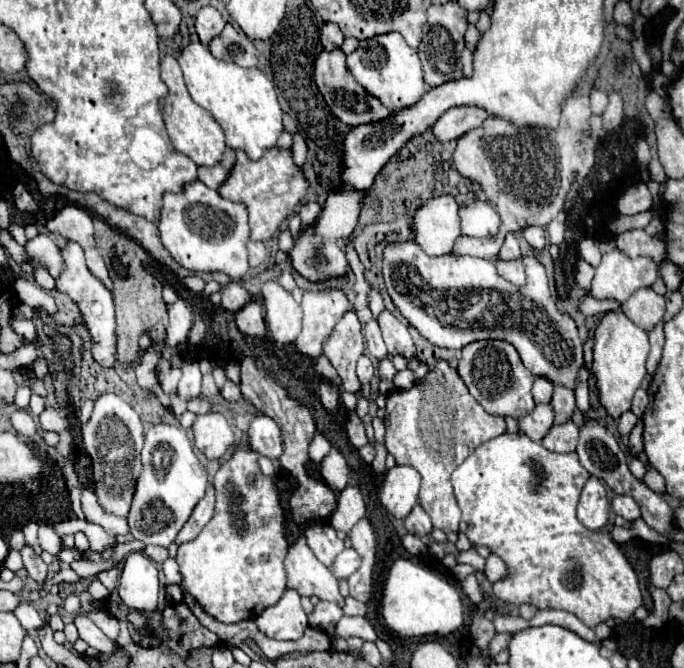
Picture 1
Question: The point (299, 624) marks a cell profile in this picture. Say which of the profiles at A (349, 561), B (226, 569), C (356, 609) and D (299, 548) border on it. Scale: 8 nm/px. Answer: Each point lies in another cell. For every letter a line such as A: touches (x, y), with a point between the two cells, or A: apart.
A: apart
B: touches (271, 606)
C: apart
D: touches (295, 590)

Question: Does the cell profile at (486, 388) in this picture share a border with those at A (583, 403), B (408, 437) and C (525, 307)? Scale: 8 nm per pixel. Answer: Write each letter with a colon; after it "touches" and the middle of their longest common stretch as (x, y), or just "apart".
A: apart
B: touches (475, 398)
C: touches (512, 345)

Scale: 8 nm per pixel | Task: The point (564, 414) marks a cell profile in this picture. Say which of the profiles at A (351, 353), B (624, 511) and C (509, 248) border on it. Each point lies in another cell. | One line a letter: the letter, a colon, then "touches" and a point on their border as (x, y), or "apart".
A: apart
B: apart
C: apart

